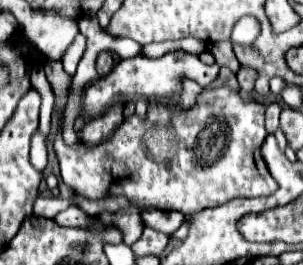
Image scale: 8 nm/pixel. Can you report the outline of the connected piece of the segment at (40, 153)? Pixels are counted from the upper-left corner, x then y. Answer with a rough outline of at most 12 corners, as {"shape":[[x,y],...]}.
{"shape":[[40,129],[32,135],[30,159],[38,171],[48,163],[46,139]]}

